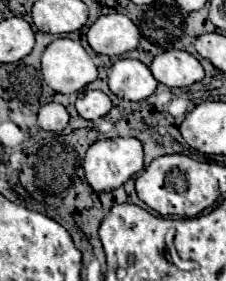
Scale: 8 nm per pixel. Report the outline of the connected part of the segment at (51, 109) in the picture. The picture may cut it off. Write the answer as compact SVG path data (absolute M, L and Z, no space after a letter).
M45 104L37 112L37 122L39 122L39 126L43 130L59 132L59 130L63 130L67 126L69 114L67 114L65 106L61 106L61 104Z

